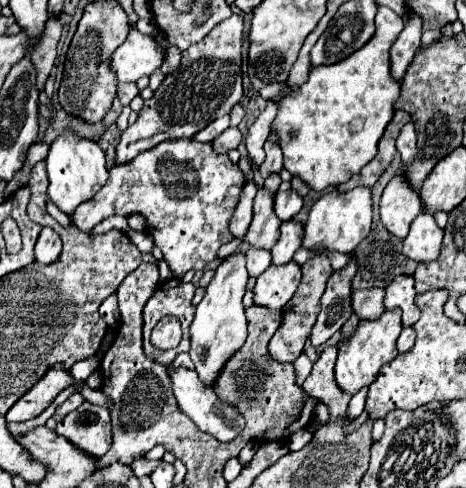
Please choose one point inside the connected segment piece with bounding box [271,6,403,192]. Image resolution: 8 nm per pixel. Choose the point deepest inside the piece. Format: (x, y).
(328, 129)

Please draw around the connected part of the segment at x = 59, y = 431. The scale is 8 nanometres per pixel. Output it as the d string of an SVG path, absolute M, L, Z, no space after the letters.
M83 402L77 410L57 422L55 434L71 440L71 444L81 452L87 452L87 456L101 458L111 448L109 410Z

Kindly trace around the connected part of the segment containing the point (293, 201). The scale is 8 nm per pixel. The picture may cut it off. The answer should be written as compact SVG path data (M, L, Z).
M277 192L275 194L275 214L281 222L293 220L303 206L303 198L297 192Z

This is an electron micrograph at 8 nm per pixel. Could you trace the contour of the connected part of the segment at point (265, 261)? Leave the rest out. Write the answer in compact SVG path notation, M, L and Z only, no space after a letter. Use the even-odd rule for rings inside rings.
M249 250L247 252L247 270L249 276L257 278L271 266L271 254L267 250Z

